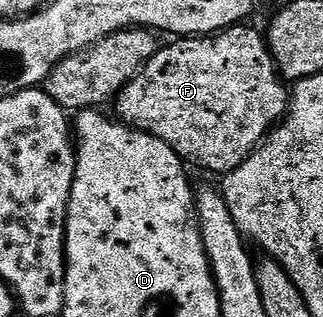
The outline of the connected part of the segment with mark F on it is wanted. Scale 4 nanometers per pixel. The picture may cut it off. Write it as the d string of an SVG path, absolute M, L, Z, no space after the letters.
M240 24L231 26L228 30L220 30L218 34L210 36L183 36L172 42L175 42L172 46L164 45L156 50L155 55L143 65L143 69L139 71L138 76L132 82L124 84L123 89L119 91L113 102L113 105L115 105L114 117L122 122L124 126L132 126L135 130L157 136L157 140L165 140L165 144L169 144L169 148L173 148L173 152L177 152L184 163L191 164L191 162L196 162L197 165L204 166L205 169L219 174L218 176L231 174L256 150L259 143L267 137L269 127L278 123L286 115L289 105L288 87L283 87L285 85L284 79L281 77L279 69L275 66L271 50L267 46L266 37L260 31L258 34L257 31L250 30L247 24Z

